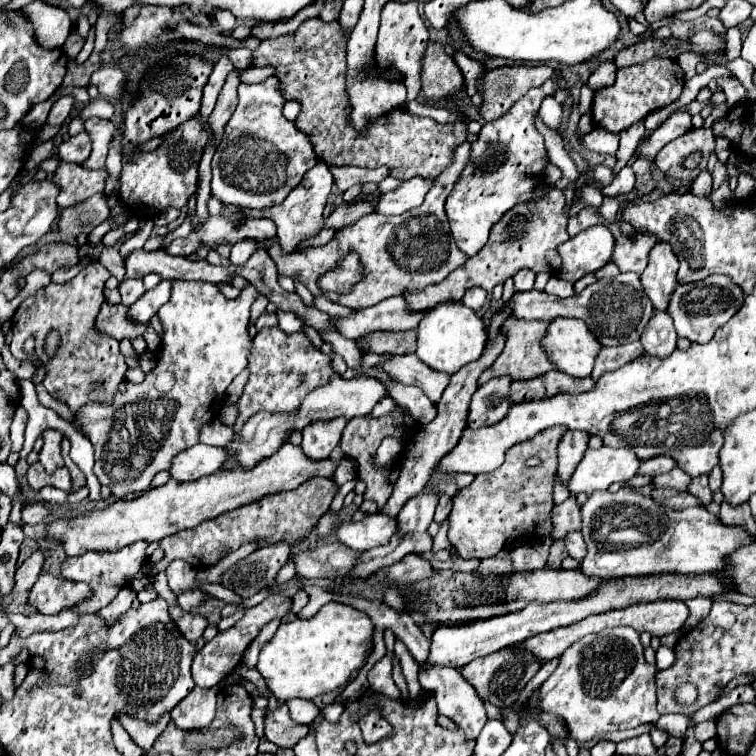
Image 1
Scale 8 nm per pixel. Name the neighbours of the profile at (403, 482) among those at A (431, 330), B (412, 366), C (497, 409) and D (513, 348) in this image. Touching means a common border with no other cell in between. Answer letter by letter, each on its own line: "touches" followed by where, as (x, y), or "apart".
A: touches (472, 360)
B: touches (444, 390)
C: touches (468, 405)
D: touches (496, 358)

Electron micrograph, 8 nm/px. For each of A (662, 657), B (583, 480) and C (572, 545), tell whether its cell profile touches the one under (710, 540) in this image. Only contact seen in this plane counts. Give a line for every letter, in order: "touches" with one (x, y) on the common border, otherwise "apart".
A: apart
B: touches (597, 490)
C: touches (584, 545)

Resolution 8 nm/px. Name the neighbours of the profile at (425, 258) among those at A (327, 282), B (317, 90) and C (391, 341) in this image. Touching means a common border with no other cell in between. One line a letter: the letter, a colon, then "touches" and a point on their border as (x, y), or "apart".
A: touches (335, 269)
B: touches (451, 157)
C: apart

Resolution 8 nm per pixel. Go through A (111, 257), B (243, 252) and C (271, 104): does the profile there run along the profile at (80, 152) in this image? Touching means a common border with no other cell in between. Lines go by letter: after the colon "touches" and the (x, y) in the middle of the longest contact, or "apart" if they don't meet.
A: apart
B: apart
C: apart

